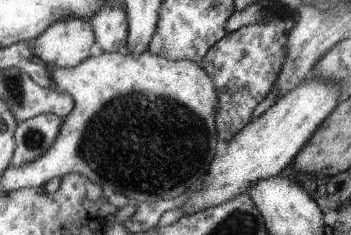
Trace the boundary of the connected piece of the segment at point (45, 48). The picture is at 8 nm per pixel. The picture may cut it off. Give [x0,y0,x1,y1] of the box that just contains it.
[33,17,96,68]

